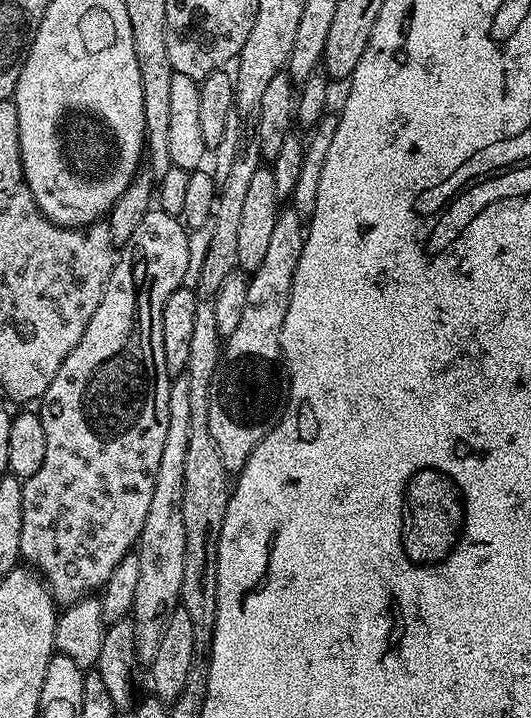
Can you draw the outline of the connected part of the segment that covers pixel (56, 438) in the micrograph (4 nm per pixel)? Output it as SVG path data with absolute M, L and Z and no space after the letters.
M150 210L146 214L146 218L142 218L141 224L134 229L134 234L130 234L130 238L119 249L116 257L116 265L112 267L110 278L106 282L106 290L102 294L102 302L98 302L98 310L94 310L94 318L90 318L90 326L86 326L86 334L82 334L82 342L78 342L78 346L74 346L74 350L70 350L70 354L66 358L66 362L62 362L62 366L58 366L58 374L54 374L54 382L50 382L50 386L46 390L46 394L40 397L41 412L39 414L42 422L42 430L46 433L46 458L42 462L42 467L38 469L38 474L34 474L30 479L23 481L24 489L22 490L22 550L20 555L25 565L31 566L42 577L48 586L49 592L52 593L55 603L60 606L69 604L77 604L79 600L83 600L86 596L91 596L97 590L103 589L106 578L110 578L110 573L114 571L114 566L118 566L118 562L122 562L122 558L126 558L135 549L140 535L142 534L142 522L146 522L146 514L150 510L150 498L154 494L154 478L158 478L158 462L162 462L162 450L166 443L166 426L168 425L168 403L170 402L170 386L172 380L166 374L166 354L162 354L162 310L166 306L166 298L170 298L170 294L174 294L174 290L178 290L184 283L184 275L186 274L186 262L190 262L190 246L188 245L189 229L177 217L166 214L159 210Z

